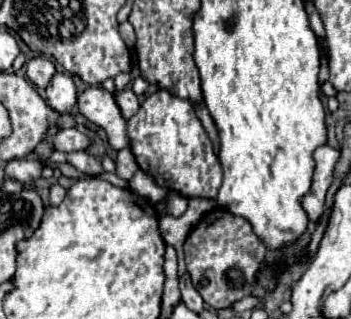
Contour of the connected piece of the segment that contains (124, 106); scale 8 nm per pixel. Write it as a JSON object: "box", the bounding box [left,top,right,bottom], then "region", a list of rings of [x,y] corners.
{"box":[117,86,139,120],"region":[[[127,86],[123,92],[117,94],[117,104],[119,104],[119,108],[121,108],[121,114],[123,114],[127,120],[139,110],[139,100],[137,100],[135,92],[133,92],[129,86]]]}

